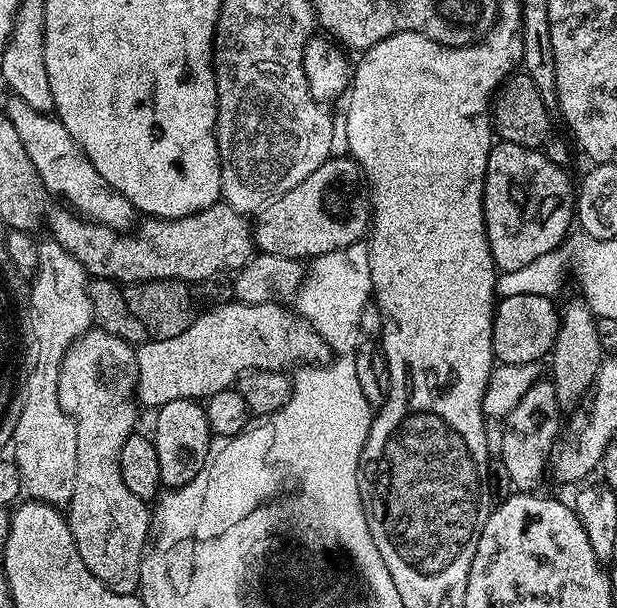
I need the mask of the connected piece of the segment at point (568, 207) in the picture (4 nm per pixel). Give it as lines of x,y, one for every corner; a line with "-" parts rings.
503,142
491,147
482,212
486,214
486,236
499,272
524,269
528,261
563,246
566,230
576,219
576,183
566,175
567,168
552,165
541,150
533,147

